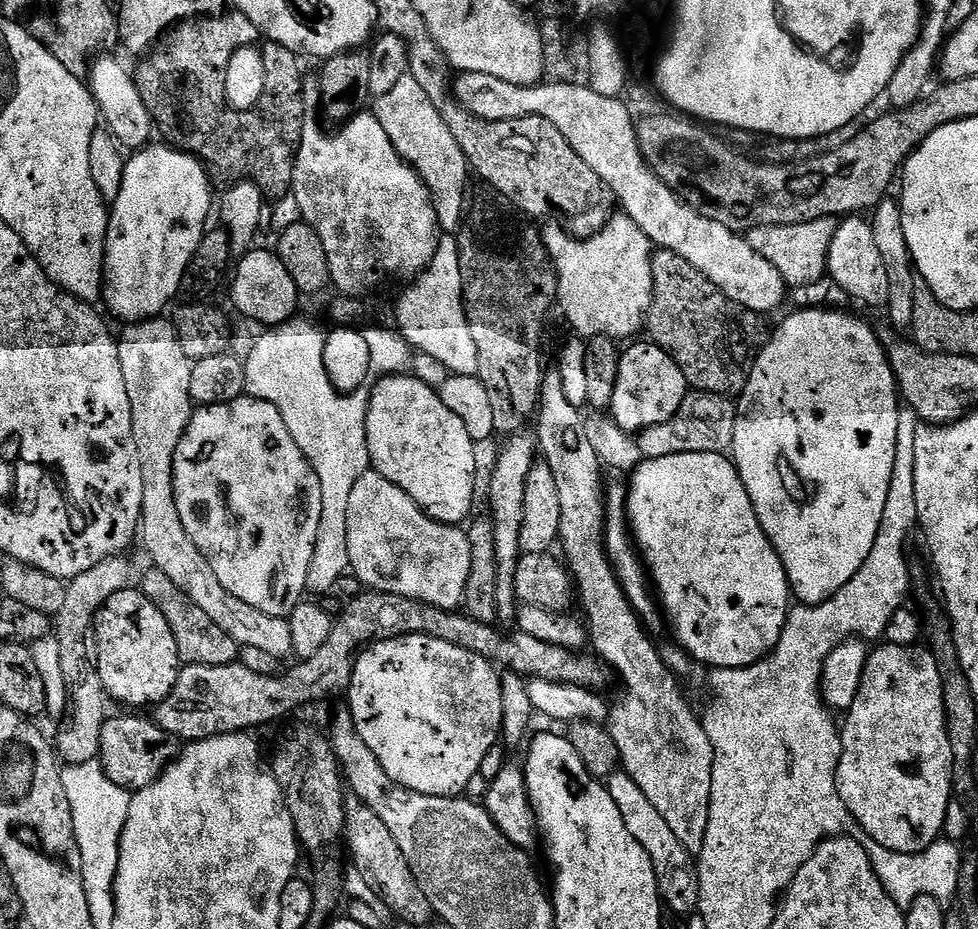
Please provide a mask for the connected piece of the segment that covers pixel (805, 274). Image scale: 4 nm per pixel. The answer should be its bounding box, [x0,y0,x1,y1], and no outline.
[746,218,837,289]

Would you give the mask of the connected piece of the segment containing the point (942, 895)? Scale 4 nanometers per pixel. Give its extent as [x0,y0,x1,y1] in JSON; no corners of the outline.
[863,838,962,908]

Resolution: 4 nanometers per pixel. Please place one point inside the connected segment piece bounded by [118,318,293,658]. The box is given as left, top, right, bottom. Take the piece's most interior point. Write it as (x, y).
(157, 373)

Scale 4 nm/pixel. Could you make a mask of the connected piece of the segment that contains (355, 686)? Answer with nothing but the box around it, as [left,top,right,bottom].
[346,636,502,797]

